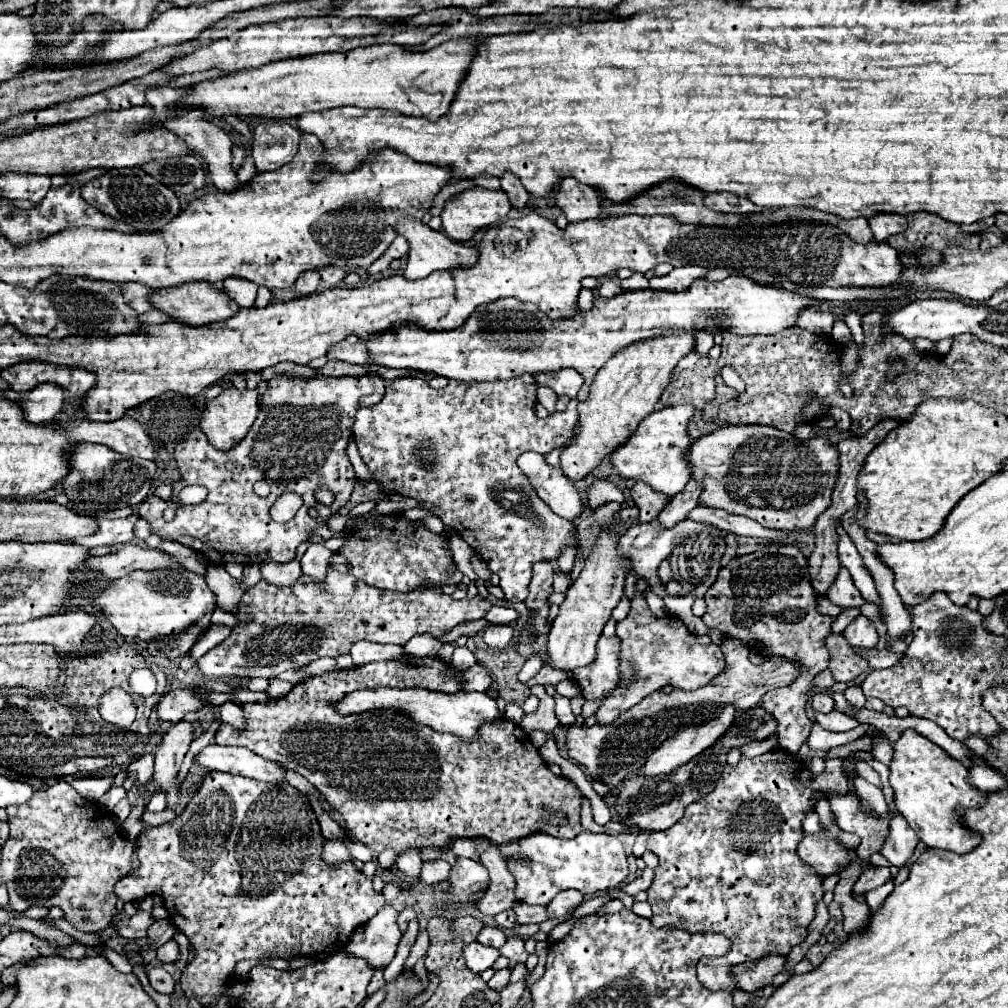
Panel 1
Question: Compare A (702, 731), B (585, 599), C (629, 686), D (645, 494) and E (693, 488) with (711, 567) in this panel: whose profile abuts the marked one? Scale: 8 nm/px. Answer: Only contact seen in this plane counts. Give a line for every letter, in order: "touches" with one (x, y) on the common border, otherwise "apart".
A: apart
B: touches (623, 553)
C: touches (684, 623)
D: touches (647, 521)
E: touches (670, 526)

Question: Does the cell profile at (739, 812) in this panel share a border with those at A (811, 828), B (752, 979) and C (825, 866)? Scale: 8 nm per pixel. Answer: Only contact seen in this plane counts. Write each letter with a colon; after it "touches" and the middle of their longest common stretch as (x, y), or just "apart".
A: touches (803, 820)
B: touches (750, 961)
C: touches (804, 862)

